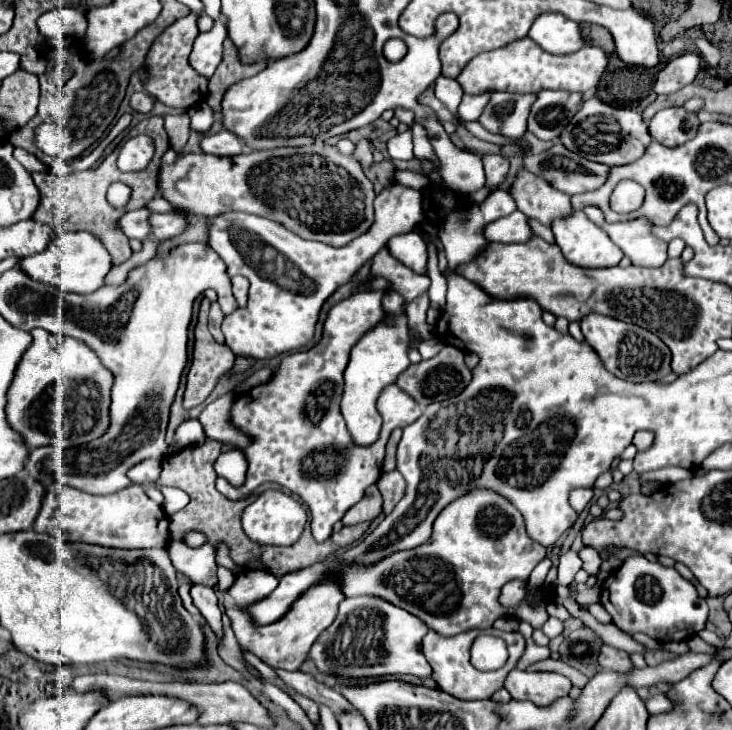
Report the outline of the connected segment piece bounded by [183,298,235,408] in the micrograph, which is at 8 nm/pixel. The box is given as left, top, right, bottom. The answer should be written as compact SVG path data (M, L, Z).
M203 298L199 320L195 326L195 350L193 350L193 366L187 376L187 390L185 390L185 408L193 408L201 404L207 394L215 388L217 380L233 366L235 356L223 344L217 344L209 334L209 306L211 302Z

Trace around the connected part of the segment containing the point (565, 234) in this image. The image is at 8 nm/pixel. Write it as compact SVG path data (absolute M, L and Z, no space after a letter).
M585 212L553 220L551 230L563 256L575 266L607 268L617 266L623 258L623 252L609 240L605 230L593 224Z

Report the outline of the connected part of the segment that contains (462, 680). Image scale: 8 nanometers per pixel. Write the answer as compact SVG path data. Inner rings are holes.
M487 628L487 630L467 630L455 636L441 636L435 630L429 630L423 638L423 654L429 662L429 666L433 668L431 678L437 682L437 686L461 700L483 700L483 698L491 698L493 692L497 692L499 688L503 688L505 676L515 668L517 660L521 658L525 650L525 638L519 632L503 632L503 630L495 630L495 628ZM479 634L493 634L493 636L501 636L507 642L509 648L509 660L503 668L499 668L497 672L481 672L477 670L471 662L469 662L469 646L473 644L473 638L477 638Z

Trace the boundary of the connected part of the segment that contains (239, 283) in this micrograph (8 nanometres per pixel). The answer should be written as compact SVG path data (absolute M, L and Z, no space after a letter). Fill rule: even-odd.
M233 276L233 278L231 278L231 284L233 284L233 296L237 298L237 304L239 304L239 306L245 306L249 280L247 280L245 276Z

